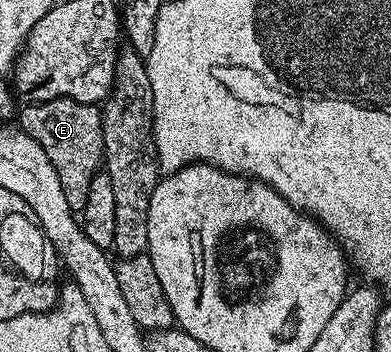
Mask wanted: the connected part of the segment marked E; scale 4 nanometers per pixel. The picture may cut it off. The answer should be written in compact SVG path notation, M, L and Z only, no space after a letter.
M68 97L27 103L24 106L17 113L18 128L37 139L37 143L41 143L41 151L49 155L49 163L53 163L53 168L61 179L61 187L65 191L65 200L69 202L69 207L82 211L89 199L93 175L97 175L104 164L103 114L100 106L81 103Z

